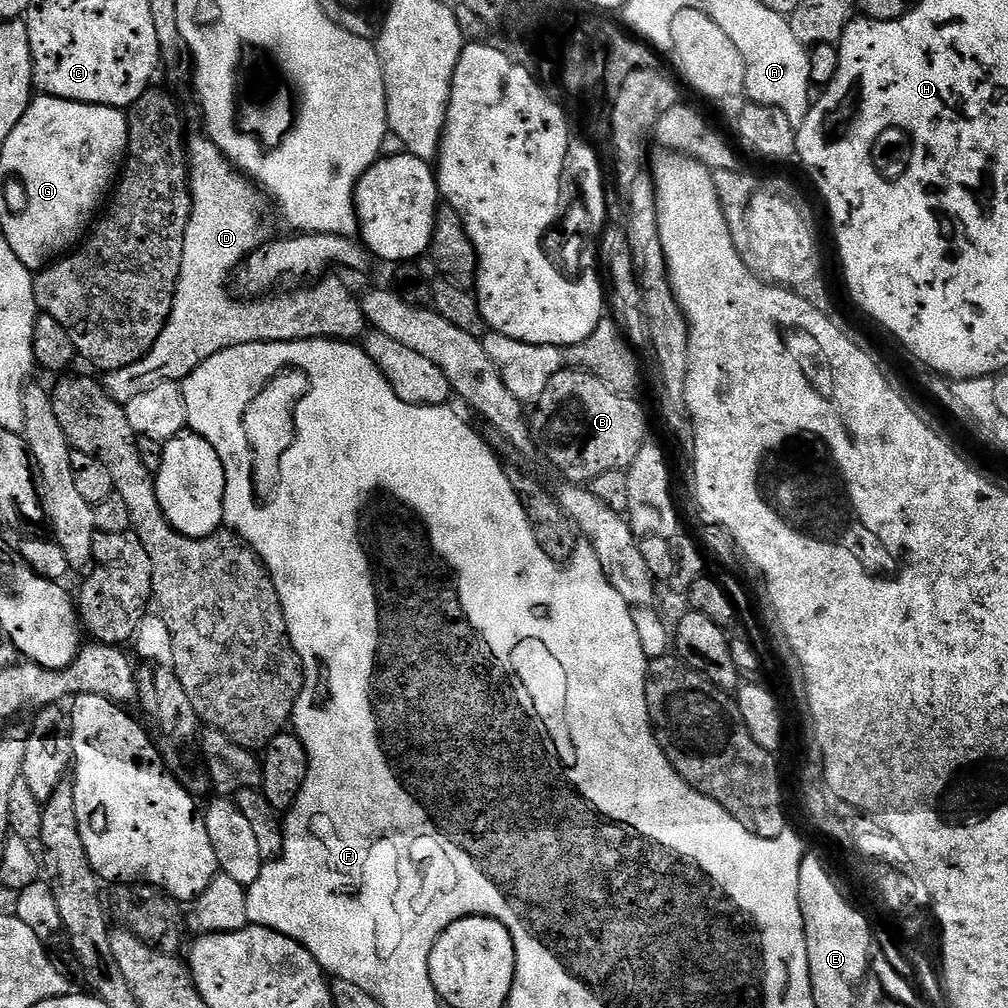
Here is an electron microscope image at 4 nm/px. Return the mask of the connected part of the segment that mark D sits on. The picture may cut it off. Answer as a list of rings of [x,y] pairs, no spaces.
[[[207,134],[199,135],[189,135],[186,140],[188,189],[192,192],[192,213],[188,219],[186,238],[182,246],[182,270],[176,283],[174,306],[170,310],[170,318],[166,326],[162,326],[158,340],[154,342],[154,346],[150,346],[146,355],[138,362],[117,372],[109,372],[103,377],[104,389],[119,404],[126,405],[130,402],[130,398],[138,398],[138,394],[146,394],[146,390],[159,384],[187,380],[194,370],[198,370],[198,366],[202,366],[202,362],[206,362],[206,358],[214,358],[214,354],[222,350],[247,344],[294,342],[295,340],[356,342],[366,332],[364,307],[360,304],[358,296],[346,290],[334,274],[317,279],[311,286],[297,287],[300,288],[297,292],[288,292],[285,296],[272,294],[267,298],[239,298],[240,300],[232,297],[233,289],[230,287],[230,281],[236,269],[266,240],[264,220],[260,217],[262,192],[232,161],[226,158],[226,154],[222,154],[222,150],[218,150],[216,143]]]

